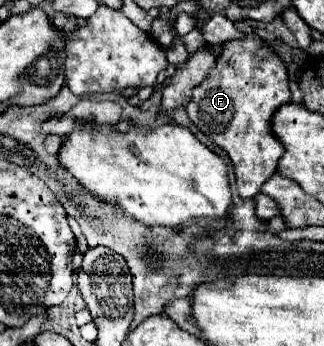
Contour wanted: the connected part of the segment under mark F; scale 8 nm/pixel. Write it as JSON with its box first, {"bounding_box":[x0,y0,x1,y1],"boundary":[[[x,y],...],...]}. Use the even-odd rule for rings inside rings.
{"bounding_box":[186,32,292,198],"boundary":[[[254,32],[244,34],[244,38],[224,42],[208,76],[194,86],[186,112],[212,142],[228,152],[234,164],[240,196],[254,198],[262,184],[276,172],[284,146],[272,132],[272,116],[276,108],[290,102],[292,98],[284,60]]]}

